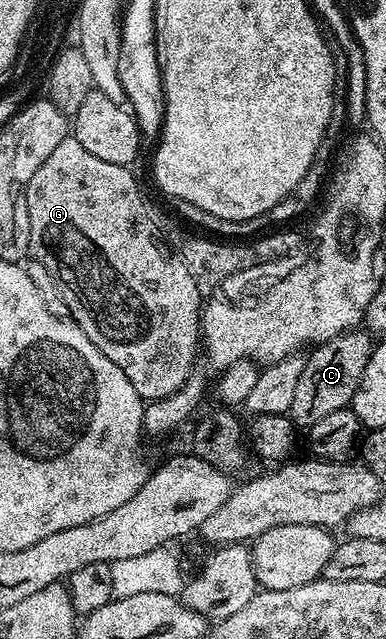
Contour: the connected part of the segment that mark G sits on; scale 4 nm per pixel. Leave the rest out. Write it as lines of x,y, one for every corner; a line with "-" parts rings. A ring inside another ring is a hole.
73,137
60,141
60,145
52,149
48,161
44,161
44,165
40,165
36,173
32,173
32,181
28,181
26,200
30,222
29,254
36,261
40,261
44,269
48,269
48,273
61,288
60,292
63,301
66,302
69,318
77,323
78,328
88,337
88,341
92,341
92,345
96,345
100,353
104,353
104,357
108,357
108,361
112,361
112,365
116,365
124,373
124,377
132,381
132,389
136,389
140,398
149,401
163,399
176,393
190,378
192,374
190,366
194,363
194,354
197,351
199,354
200,351
200,312
204,306
204,298
202,299
204,291
192,277
188,265
184,265
181,258
171,248
170,252
162,244
162,239
158,236
153,221
150,220
150,211
146,208
145,201
142,200
142,191
138,188
132,172
130,167
112,165
100,157
95,157
93,153
88,153
88,149
84,149
84,145
80,145
80,141
76,141

